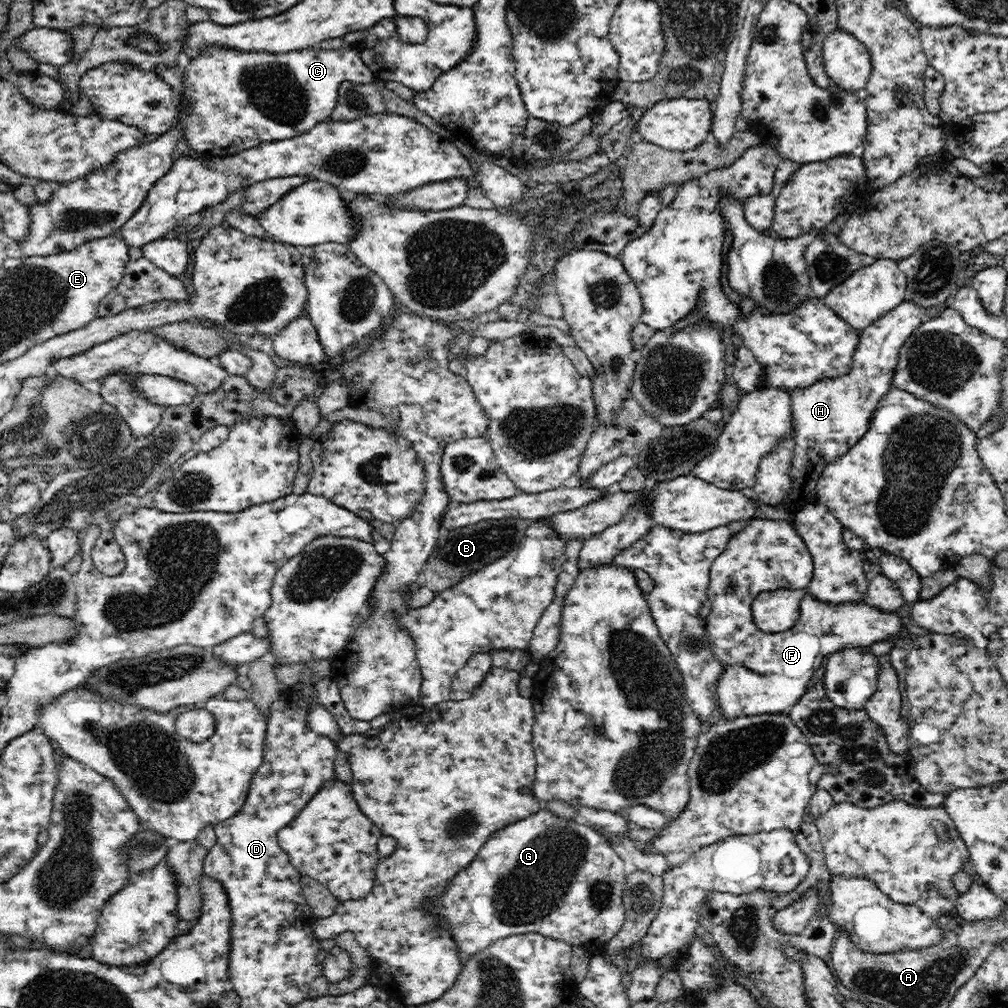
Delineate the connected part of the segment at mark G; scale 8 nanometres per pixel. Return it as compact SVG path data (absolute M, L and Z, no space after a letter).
M550 808L540 809L536 814L500 831L499 835L496 835L494 839L488 840L488 844L484 846L476 862L472 862L472 866L466 872L460 872L460 876L456 876L456 880L451 883L451 887L447 888L447 898L443 900L441 905L444 917L450 920L452 927L455 929L455 939L459 940L459 946L463 949L463 954L467 956L468 954L478 952L478 950L486 948L492 940L498 940L500 937L537 933L549 939L560 940L560 942L568 944L569 947L580 946L590 959L602 957L607 944L614 940L615 936L625 927L628 920L623 894L627 887L628 876L630 875L626 874L626 864L616 854L614 845L613 838L594 826L587 824L579 818L560 818Z

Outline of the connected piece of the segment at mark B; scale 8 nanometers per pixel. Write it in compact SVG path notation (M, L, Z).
M510 517L504 520L481 520L476 524L455 529L443 526L436 546L428 560L422 564L420 584L424 584L433 592L440 592L450 585L458 584L471 572L480 570L513 551L525 538L529 524L530 521Z

